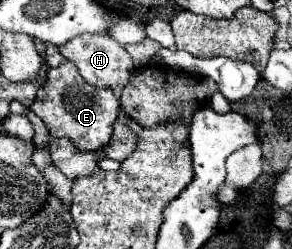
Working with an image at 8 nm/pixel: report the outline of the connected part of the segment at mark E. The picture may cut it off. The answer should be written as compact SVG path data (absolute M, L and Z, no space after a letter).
M68 61L48 71L48 81L38 91L30 109L44 121L52 135L70 139L80 151L98 151L100 147L106 147L114 131L114 121L120 113L114 91L100 91L98 87L84 83L76 65Z

